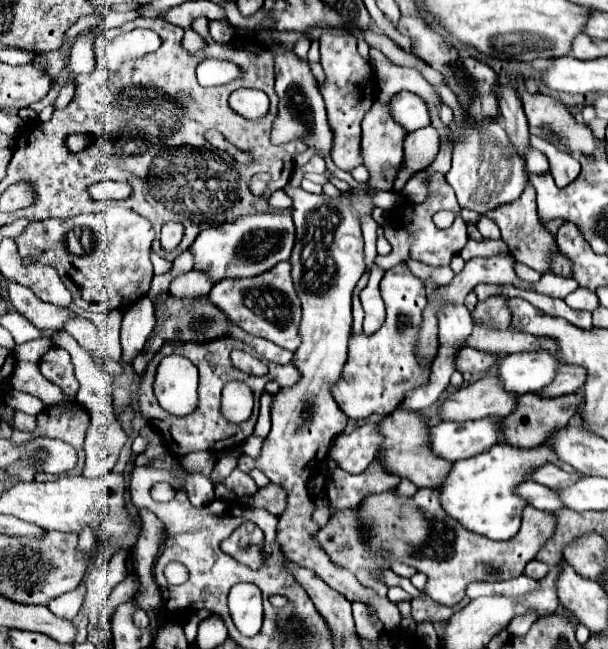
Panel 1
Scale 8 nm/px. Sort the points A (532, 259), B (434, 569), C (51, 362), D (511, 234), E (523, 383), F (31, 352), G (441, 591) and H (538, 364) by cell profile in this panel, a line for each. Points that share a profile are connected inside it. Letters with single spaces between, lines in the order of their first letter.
A D
B G
C
E H
F

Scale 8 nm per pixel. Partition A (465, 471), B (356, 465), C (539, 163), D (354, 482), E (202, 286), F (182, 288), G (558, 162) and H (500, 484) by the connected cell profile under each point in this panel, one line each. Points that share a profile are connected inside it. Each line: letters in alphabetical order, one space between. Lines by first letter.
A H
B
C
D
E F
G

